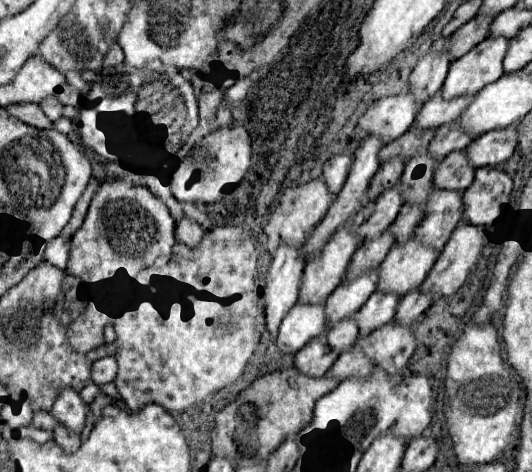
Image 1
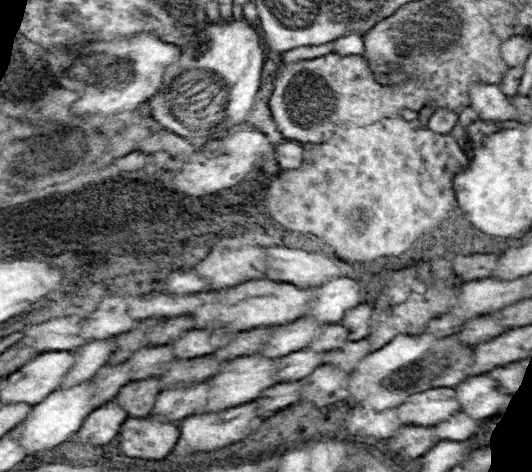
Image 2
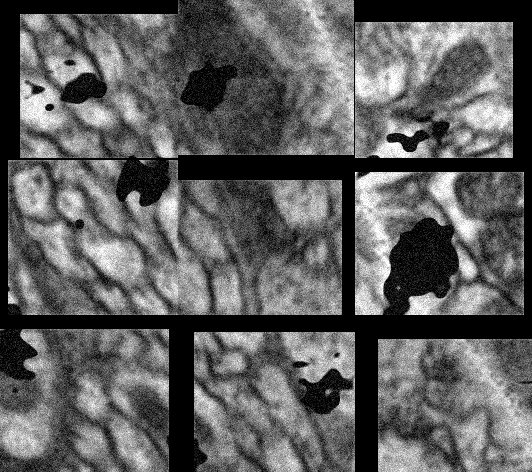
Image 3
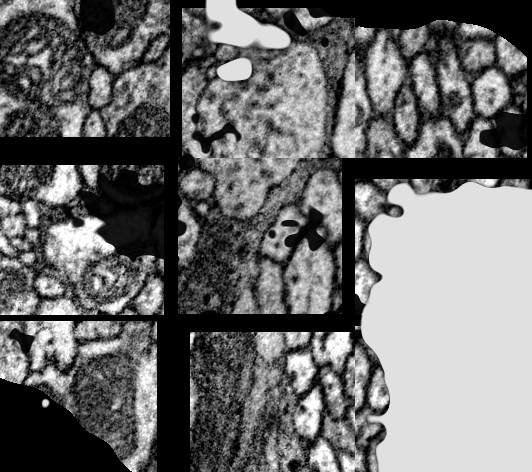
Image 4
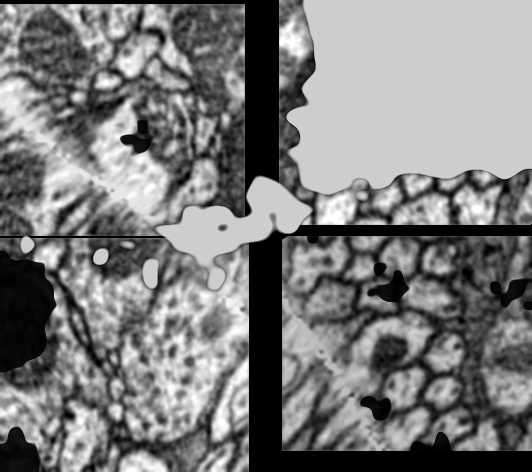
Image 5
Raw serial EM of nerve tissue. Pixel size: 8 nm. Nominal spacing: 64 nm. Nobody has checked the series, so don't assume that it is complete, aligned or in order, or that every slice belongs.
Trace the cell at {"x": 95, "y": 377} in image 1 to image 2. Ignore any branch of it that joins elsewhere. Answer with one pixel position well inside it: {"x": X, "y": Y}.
{"x": 444, "y": 123}

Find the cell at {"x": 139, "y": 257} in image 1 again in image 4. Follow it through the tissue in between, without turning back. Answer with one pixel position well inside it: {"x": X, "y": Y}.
{"x": 149, "y": 123}

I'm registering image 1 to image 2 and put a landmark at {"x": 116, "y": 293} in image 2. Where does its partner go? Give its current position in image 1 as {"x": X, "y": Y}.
{"x": 374, "y": 108}

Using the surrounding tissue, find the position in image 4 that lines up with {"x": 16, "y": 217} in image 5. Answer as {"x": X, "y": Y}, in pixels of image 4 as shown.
{"x": 55, "y": 105}

